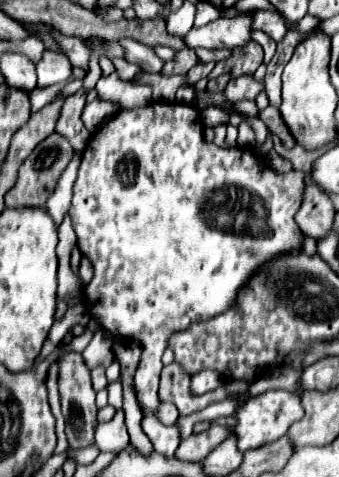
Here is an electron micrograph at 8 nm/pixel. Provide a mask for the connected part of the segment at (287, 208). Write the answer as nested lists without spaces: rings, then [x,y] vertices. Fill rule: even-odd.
[[[178,102],[148,104],[142,108],[134,108],[134,110],[120,110],[116,118],[104,124],[88,142],[88,148],[84,150],[82,164],[80,164],[80,176],[78,176],[78,182],[74,184],[74,198],[70,206],[70,218],[72,218],[72,226],[78,238],[78,248],[84,256],[90,258],[94,266],[94,276],[84,286],[84,298],[86,298],[86,306],[98,304],[98,308],[86,308],[86,310],[90,318],[98,322],[102,330],[110,332],[112,336],[134,340],[142,346],[142,358],[134,374],[134,386],[138,392],[138,400],[144,404],[148,414],[152,414],[160,404],[160,400],[156,398],[156,386],[158,386],[158,378],[162,370],[162,354],[168,348],[170,336],[174,332],[188,328],[194,322],[204,322],[228,310],[228,306],[232,306],[232,298],[236,298],[236,290],[240,290],[240,286],[244,286],[250,280],[252,272],[256,272],[256,268],[262,262],[268,262],[274,256],[280,256],[288,250],[302,248],[302,232],[294,222],[294,214],[302,202],[304,178],[306,178],[304,172],[294,172],[294,170],[286,174],[274,172],[254,152],[242,152],[240,148],[220,150],[216,144],[208,144],[202,136],[202,118],[198,110],[188,104],[178,104]]]

